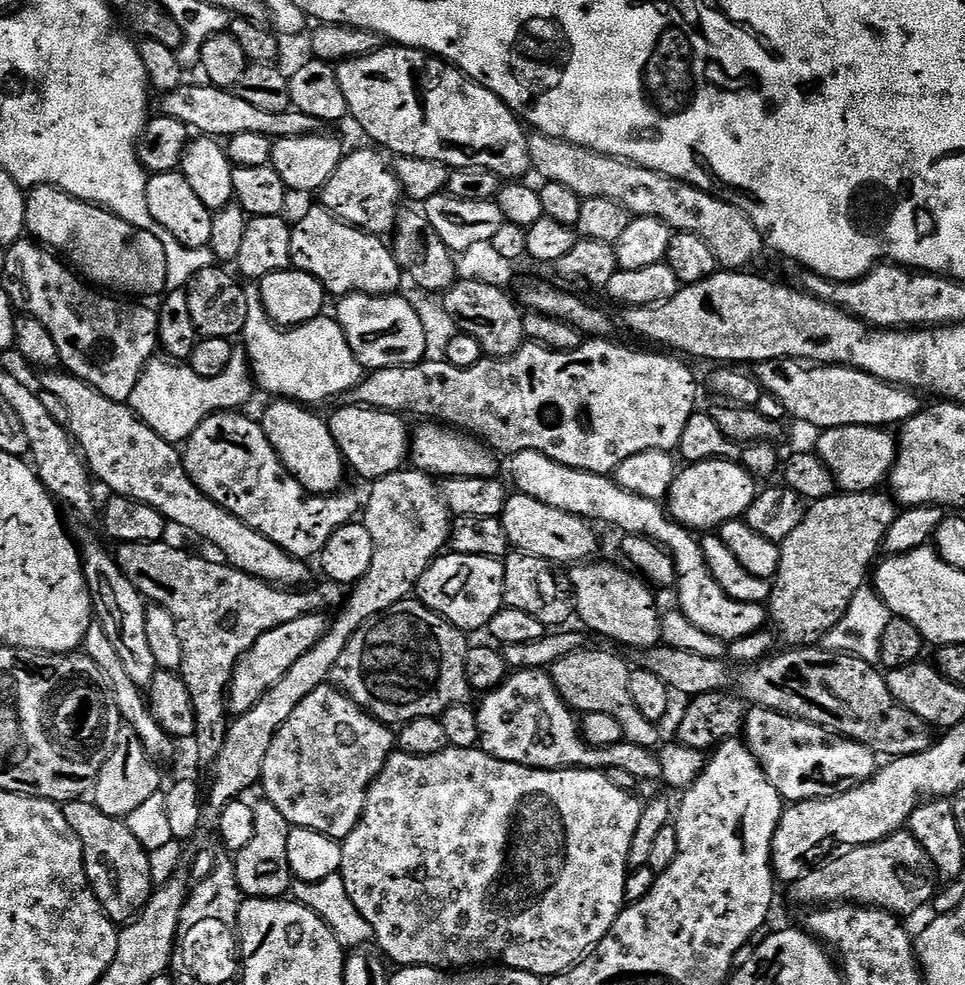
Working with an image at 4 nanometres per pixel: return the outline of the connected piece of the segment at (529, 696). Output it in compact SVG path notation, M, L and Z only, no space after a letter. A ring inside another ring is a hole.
M513 671L500 687L483 697L476 708L479 747L507 764L521 764L527 768L595 768L597 770L626 770L637 780L656 779L679 790L687 790L700 776L706 763L705 753L686 748L679 742L661 747L660 760L649 749L627 742L609 748L592 748L580 733L577 713L552 685L547 671Z

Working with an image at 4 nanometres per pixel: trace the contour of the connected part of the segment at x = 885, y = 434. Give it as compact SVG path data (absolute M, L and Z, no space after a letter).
M838 426L825 428L817 436L820 437L816 440L814 451L830 470L840 492L875 492L892 473L898 440L889 429L870 426Z

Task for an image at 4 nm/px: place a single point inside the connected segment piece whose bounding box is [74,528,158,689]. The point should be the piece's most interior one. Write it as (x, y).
(117, 605)

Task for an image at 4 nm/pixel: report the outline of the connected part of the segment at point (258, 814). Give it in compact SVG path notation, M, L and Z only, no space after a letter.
M267 802L254 807L254 838L242 851L235 853L236 877L241 893L245 897L258 900L278 900L289 895L294 883L290 870L290 857L286 855L286 842L290 825L274 806Z

